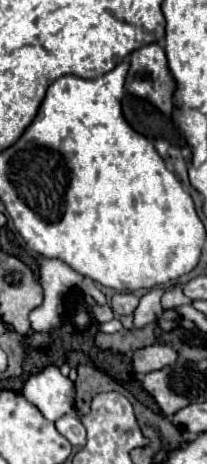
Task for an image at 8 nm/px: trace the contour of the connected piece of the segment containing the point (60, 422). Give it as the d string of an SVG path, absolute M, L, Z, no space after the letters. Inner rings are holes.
M74 412L64 414L62 418L56 420L56 430L72 444L72 446L84 446L86 442L86 430L82 426L82 422L78 420L78 416Z

